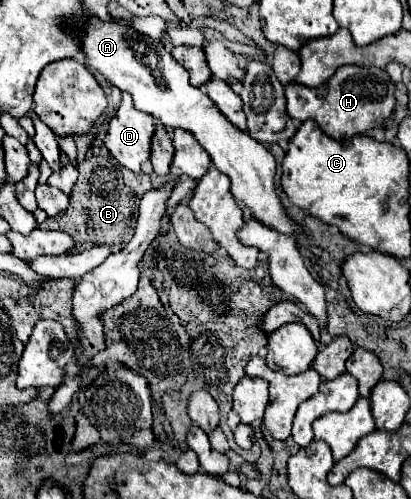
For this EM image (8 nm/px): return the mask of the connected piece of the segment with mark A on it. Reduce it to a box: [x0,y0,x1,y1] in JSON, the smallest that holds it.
[80,16,302,234]

